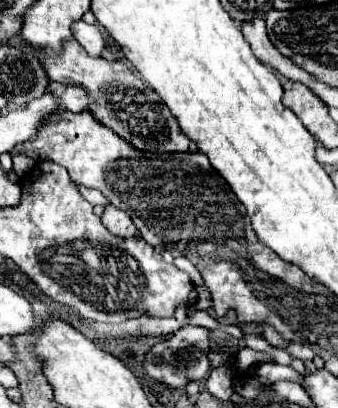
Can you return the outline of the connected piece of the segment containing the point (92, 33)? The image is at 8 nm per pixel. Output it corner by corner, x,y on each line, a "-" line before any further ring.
74,21
72,35
86,49
88,55
98,57
102,53
104,39
102,39
102,33
100,33
100,29
96,25
88,25
84,21

